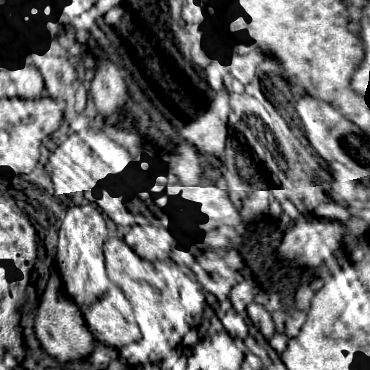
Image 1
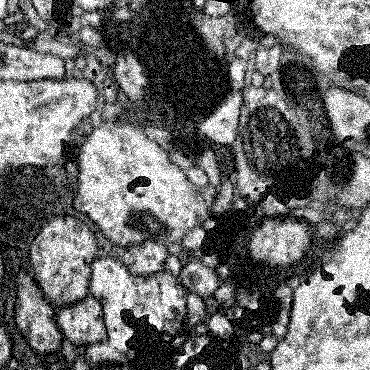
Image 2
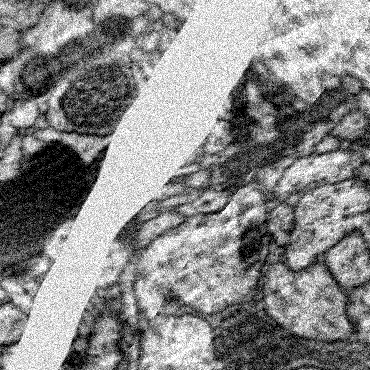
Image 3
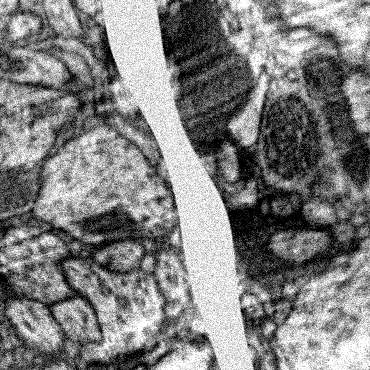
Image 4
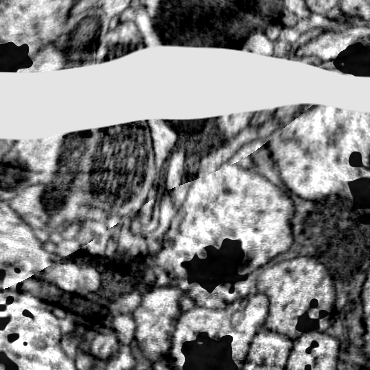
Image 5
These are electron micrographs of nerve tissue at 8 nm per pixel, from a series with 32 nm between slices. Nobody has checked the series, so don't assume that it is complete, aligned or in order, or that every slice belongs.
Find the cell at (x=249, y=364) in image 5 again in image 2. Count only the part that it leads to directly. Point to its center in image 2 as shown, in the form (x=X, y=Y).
(x=82, y=324)

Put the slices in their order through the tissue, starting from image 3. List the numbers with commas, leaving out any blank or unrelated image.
3, 5, 4, 1, 2

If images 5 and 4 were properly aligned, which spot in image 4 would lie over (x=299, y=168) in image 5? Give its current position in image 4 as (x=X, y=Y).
(x=38, y=137)

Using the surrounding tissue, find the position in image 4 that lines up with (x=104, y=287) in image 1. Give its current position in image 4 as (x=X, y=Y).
(x=65, y=292)

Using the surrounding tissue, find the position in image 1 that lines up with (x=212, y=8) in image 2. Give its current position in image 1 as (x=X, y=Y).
(x=187, y=13)

